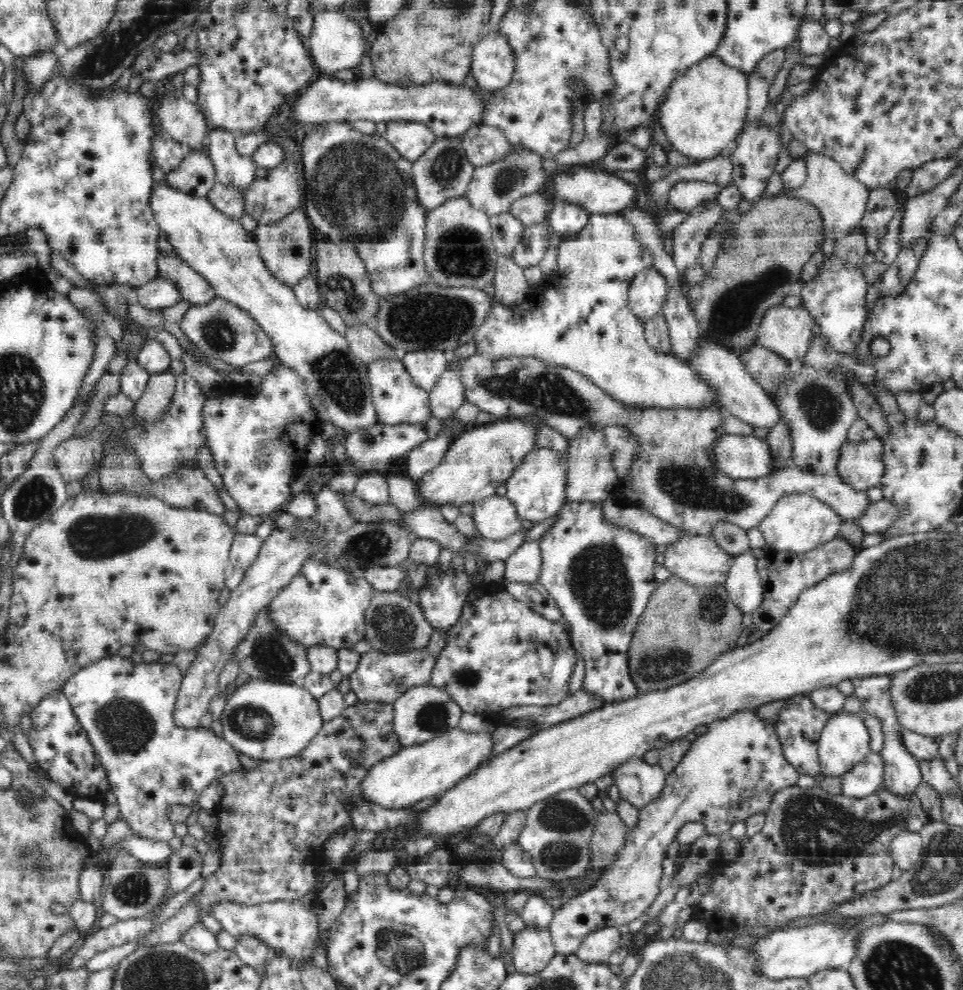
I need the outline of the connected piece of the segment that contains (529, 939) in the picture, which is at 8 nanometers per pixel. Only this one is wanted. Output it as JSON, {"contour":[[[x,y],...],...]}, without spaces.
{"contour":[[[525,928],[513,936],[513,962],[518,973],[537,974],[556,956],[549,928]]]}

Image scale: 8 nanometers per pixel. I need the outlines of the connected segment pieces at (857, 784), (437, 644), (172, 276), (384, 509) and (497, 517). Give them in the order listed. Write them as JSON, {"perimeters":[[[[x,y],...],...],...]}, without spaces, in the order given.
{"perimeters":[[[[870,751],[861,763],[840,778],[844,796],[862,799],[881,790],[885,776],[885,762],[879,753]]],[[[436,632],[426,648],[410,650],[403,654],[383,654],[372,649],[364,654],[356,671],[347,676],[352,692],[362,702],[382,702],[394,704],[399,696],[410,688],[431,682],[431,674],[443,645],[445,633]]],[[[159,252],[157,265],[159,274],[178,287],[182,296],[180,301],[189,302],[190,308],[208,304],[218,298],[211,284],[178,255],[164,255]]],[[[342,493],[344,501],[346,501],[346,509],[350,511],[350,515],[356,519],[356,522],[374,521],[396,521],[400,525],[406,527],[403,516],[400,510],[394,505],[386,503],[369,503],[361,498],[358,498],[354,493]]],[[[494,493],[488,499],[474,503],[472,518],[481,536],[492,540],[508,538],[522,528],[522,519],[507,494]]]]}

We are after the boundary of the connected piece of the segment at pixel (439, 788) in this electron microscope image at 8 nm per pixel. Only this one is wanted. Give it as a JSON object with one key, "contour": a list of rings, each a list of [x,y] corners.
{"contour":[[[460,727],[450,729],[438,735],[428,743],[414,747],[402,746],[398,756],[390,755],[390,760],[382,759],[378,768],[370,767],[370,776],[366,776],[366,784],[362,784],[362,796],[388,809],[410,808],[413,805],[424,805],[432,796],[444,794],[444,790],[456,786],[462,778],[474,770],[484,756],[492,752],[492,738],[488,734],[466,732]]]}

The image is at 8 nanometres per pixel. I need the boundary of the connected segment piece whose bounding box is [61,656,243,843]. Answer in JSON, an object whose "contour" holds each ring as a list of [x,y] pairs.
{"contour":[[[113,656],[112,658],[100,659],[97,663],[90,664],[88,668],[78,672],[73,676],[61,692],[66,695],[74,715],[78,718],[80,725],[87,732],[91,745],[95,750],[95,759],[106,769],[107,778],[110,784],[111,792],[116,796],[117,803],[120,808],[120,816],[126,821],[128,831],[131,835],[138,835],[138,838],[152,839],[158,842],[168,842],[174,835],[174,823],[170,822],[168,811],[173,804],[194,805],[198,802],[202,790],[206,786],[210,786],[212,782],[219,780],[222,776],[230,774],[242,769],[242,764],[238,759],[238,751],[224,737],[217,736],[212,728],[202,727],[202,732],[198,732],[197,728],[182,728],[177,726],[174,721],[174,708],[177,703],[177,694],[182,686],[183,673],[179,671],[174,663],[162,664],[162,662],[142,662],[134,664],[131,658],[123,658],[122,656]]]}

